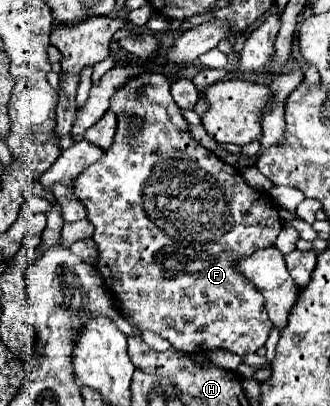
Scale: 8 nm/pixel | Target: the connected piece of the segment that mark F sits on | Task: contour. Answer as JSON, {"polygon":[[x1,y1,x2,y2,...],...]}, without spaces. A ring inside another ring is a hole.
{"polygon":[[143,73,137,79,131,79,125,87,121,87,113,97,111,97,111,109,117,113,117,133,113,139,113,145,109,147,109,151,105,151,105,155,93,163,91,167,87,167,79,179,75,179,73,183,73,193,75,197,85,205,87,209,87,219,95,225,95,233,93,233,93,241,97,243,99,249,99,259,97,259,97,269,107,285,107,289,121,301,121,313,125,315,125,319,139,331,153,331,157,335,161,335,163,339,167,339,177,351,185,351,185,353,209,353,213,349,225,349,231,351,239,357,245,357,247,353,255,353,259,347,265,345,267,335,271,331,271,323,269,317,265,313,265,299,263,295,259,295,259,291,255,289,255,285,241,275,237,263,239,259,249,257,253,251,257,249,267,249,273,247,279,231,281,231,281,219,279,219,279,211,277,205,273,205,271,197,249,187,241,173,223,163,219,157,215,157,211,151,207,151,203,145,199,145,197,141,191,139,191,133,187,129,187,121,183,119,183,115,179,113,179,107,175,105,171,93,169,93,171,81,161,75,161,73]]}

